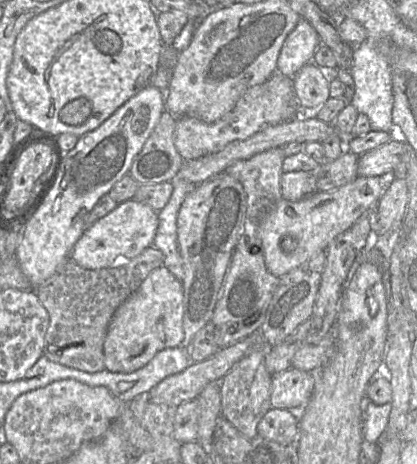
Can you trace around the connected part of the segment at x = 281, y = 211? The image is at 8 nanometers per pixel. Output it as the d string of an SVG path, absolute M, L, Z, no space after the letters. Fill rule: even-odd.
M358 176L353 182L334 191L316 192L299 201L288 201L282 198L274 207L264 214L259 222L258 235L268 271L272 275L281 278L288 272L307 262L319 252L326 252L328 245L335 237L352 227L364 213L376 207L385 190L385 185L386 183L383 177ZM286 237L290 237L294 240L294 246L288 246L288 249L290 250L288 252L282 247L282 242Z

